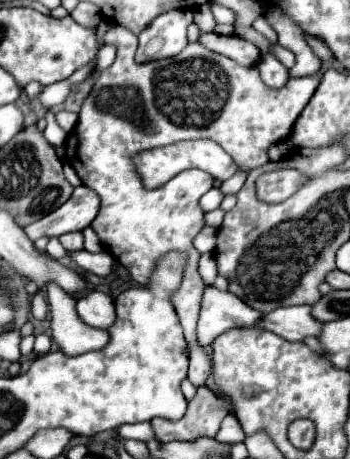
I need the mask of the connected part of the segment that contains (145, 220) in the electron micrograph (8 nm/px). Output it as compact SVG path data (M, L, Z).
M115 25L113 29L109 29L107 39L117 39L117 59L109 69L101 71L101 75L97 77L97 83L93 85L89 97L85 99L79 111L77 127L75 131L69 133L65 141L65 157L69 165L75 169L75 173L79 175L81 183L91 187L101 197L101 211L91 223L91 227L99 235L103 247L129 271L135 283L143 287L149 285L149 279L153 275L157 261L169 251L181 251L187 255L181 285L171 295L171 303L179 315L179 321L189 345L189 381L195 387L199 387L199 385L205 385L211 361L195 341L195 329L197 329L205 285L197 273L197 263L201 255L193 247L193 237L205 227L205 211L201 209L199 199L203 193L207 193L213 187L213 179L203 171L187 169L175 175L173 179L169 179L159 189L145 189L139 181L139 173L135 171L133 157L141 151L165 147L171 143L179 143L183 139L211 139L219 143L232 157L238 170L248 173L253 167L261 167L267 163L267 149L271 143L281 141L291 133L295 119L299 117L303 107L313 97L313 91L317 89L319 75L293 77L287 81L285 87L271 89L261 81L257 67L239 67L239 63L235 63L233 59L213 53L201 43L187 45L175 57L161 59L157 63L137 65L133 59L137 49L137 37L131 31Z

